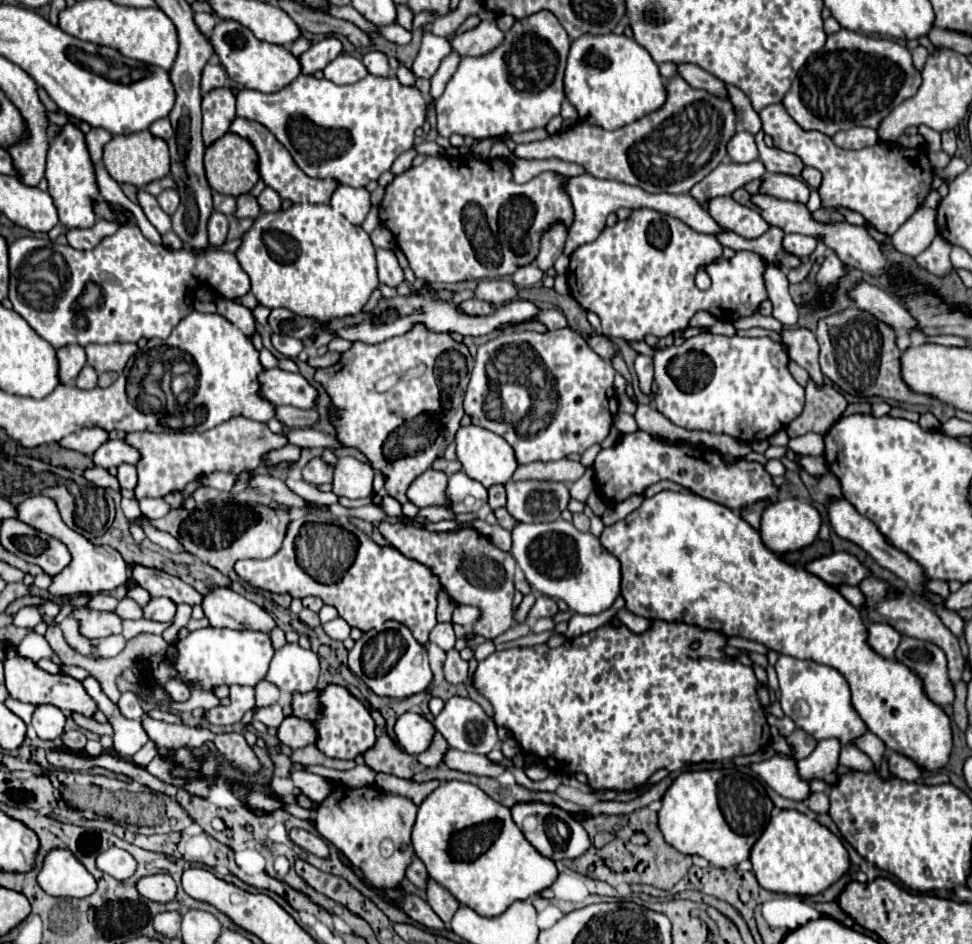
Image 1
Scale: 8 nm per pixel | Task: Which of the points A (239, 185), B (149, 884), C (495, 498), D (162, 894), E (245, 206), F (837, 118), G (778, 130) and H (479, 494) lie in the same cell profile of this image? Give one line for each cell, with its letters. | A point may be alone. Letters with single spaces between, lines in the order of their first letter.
A
B D
C
E
F
G
H

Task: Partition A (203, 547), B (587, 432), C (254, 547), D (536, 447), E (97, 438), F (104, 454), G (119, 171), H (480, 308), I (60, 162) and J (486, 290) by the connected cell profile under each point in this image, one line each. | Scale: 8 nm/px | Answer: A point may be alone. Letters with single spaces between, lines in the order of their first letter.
A C
B D
E
F
G
H
I
J

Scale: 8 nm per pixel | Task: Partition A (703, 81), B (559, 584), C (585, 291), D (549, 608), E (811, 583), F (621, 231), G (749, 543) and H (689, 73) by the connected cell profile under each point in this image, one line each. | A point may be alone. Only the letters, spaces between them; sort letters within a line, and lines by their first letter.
A H
B
C F
D
E G

